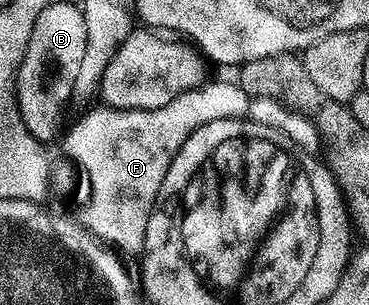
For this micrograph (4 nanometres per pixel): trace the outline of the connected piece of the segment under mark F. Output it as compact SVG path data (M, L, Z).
M235 80L212 81L191 89L157 109L115 109L103 103L80 117L64 137L64 149L90 183L90 195L83 202L82 223L121 254L143 254L146 223L156 202L162 179L170 171L174 155L198 127L214 119L244 117L249 96Z

